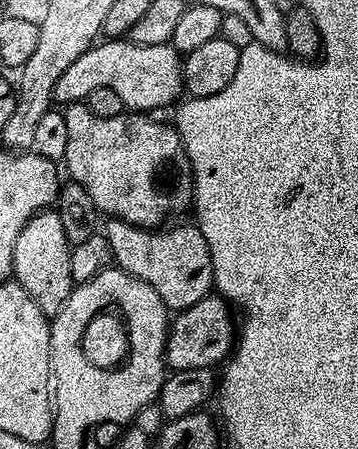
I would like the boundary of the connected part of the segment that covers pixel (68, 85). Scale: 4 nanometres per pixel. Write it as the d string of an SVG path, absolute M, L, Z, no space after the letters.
M125 37L106 38L94 43L83 57L78 57L70 67L63 69L63 77L59 77L55 84L53 98L58 104L68 105L84 101L94 89L110 87L119 93L130 112L157 113L160 107L176 104L182 98L184 85L183 55L173 48L172 42L143 45Z

